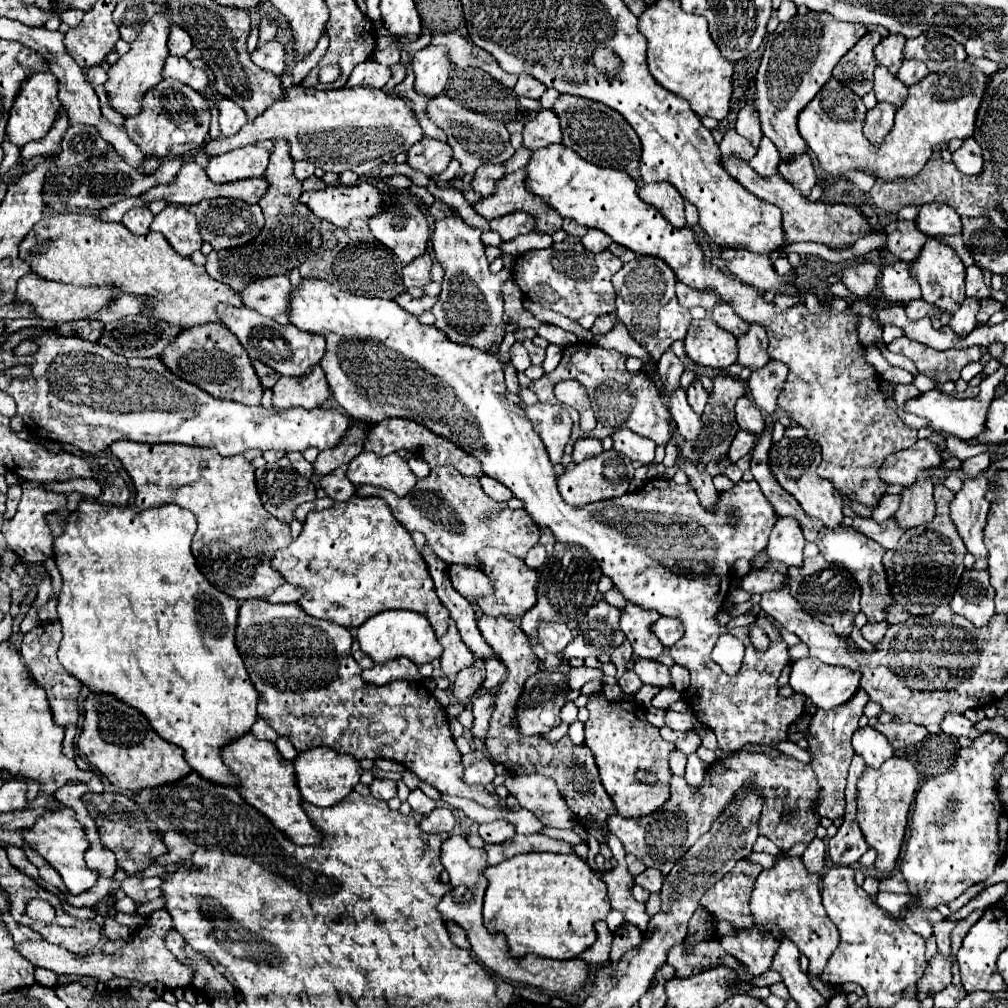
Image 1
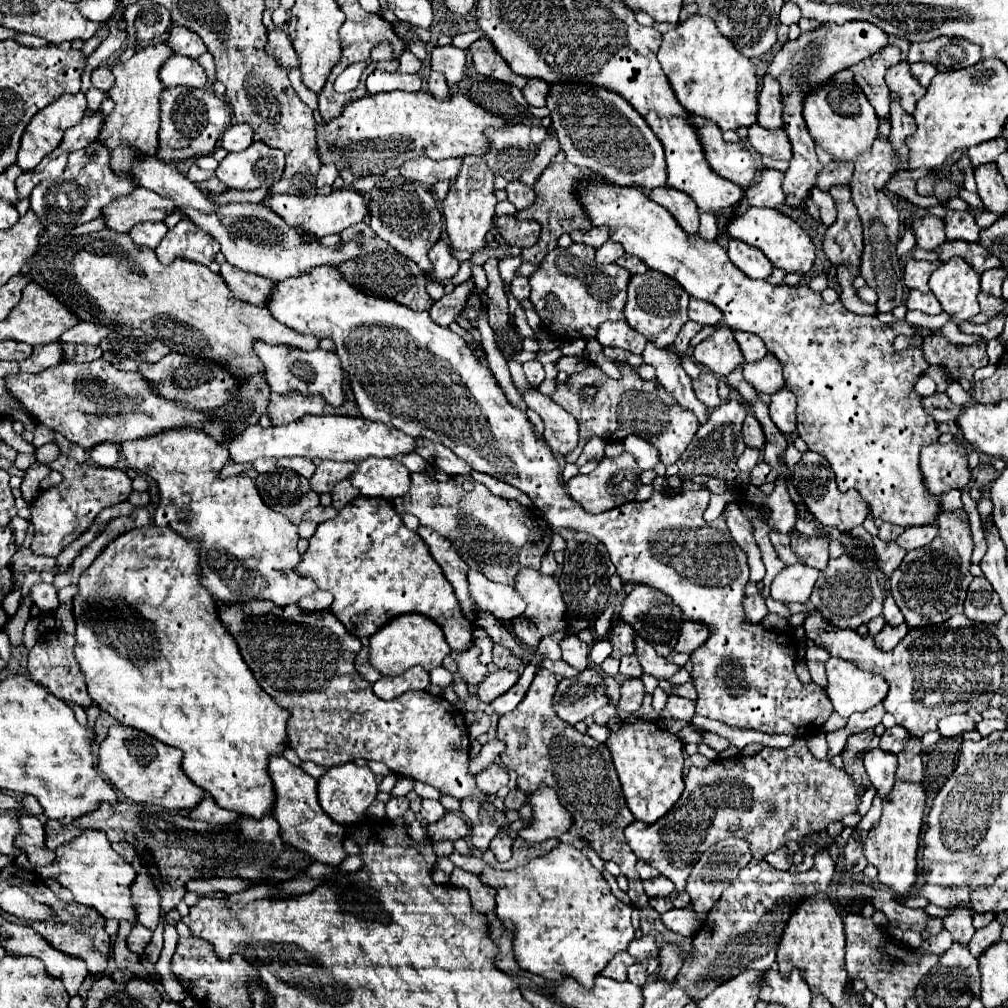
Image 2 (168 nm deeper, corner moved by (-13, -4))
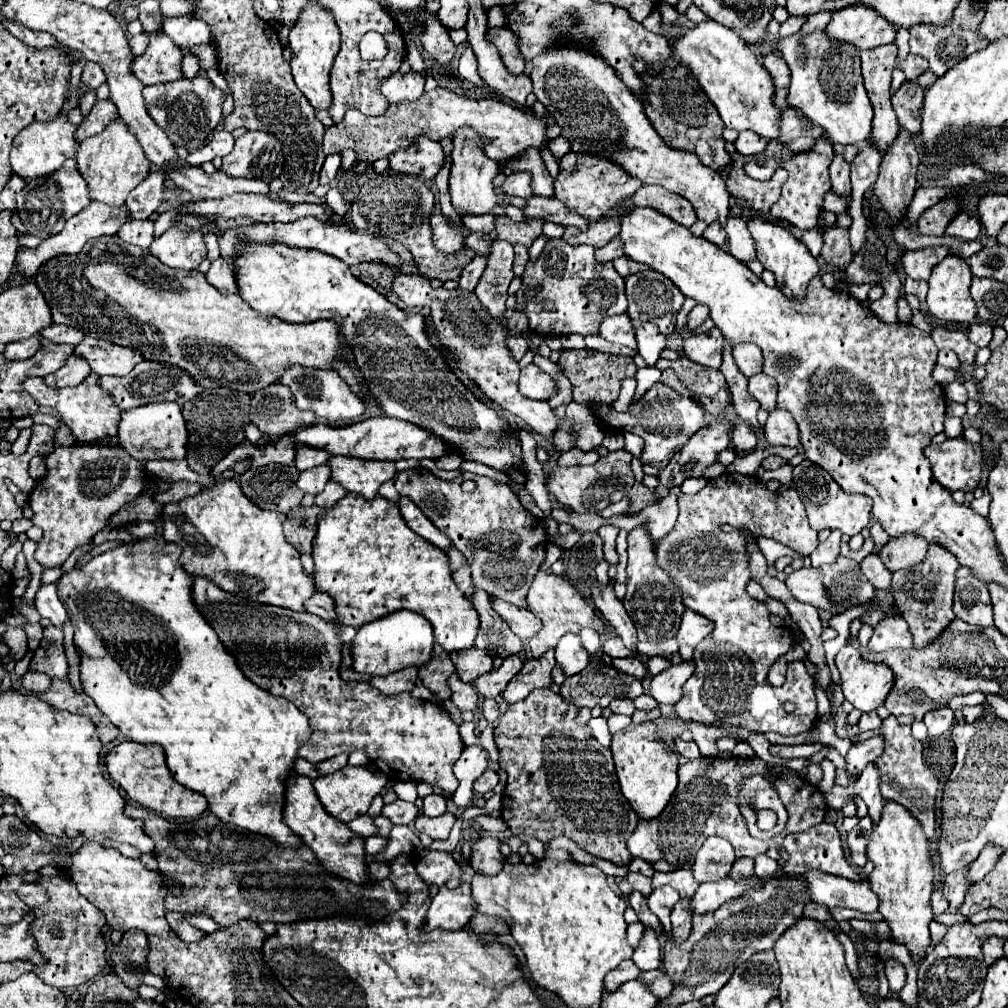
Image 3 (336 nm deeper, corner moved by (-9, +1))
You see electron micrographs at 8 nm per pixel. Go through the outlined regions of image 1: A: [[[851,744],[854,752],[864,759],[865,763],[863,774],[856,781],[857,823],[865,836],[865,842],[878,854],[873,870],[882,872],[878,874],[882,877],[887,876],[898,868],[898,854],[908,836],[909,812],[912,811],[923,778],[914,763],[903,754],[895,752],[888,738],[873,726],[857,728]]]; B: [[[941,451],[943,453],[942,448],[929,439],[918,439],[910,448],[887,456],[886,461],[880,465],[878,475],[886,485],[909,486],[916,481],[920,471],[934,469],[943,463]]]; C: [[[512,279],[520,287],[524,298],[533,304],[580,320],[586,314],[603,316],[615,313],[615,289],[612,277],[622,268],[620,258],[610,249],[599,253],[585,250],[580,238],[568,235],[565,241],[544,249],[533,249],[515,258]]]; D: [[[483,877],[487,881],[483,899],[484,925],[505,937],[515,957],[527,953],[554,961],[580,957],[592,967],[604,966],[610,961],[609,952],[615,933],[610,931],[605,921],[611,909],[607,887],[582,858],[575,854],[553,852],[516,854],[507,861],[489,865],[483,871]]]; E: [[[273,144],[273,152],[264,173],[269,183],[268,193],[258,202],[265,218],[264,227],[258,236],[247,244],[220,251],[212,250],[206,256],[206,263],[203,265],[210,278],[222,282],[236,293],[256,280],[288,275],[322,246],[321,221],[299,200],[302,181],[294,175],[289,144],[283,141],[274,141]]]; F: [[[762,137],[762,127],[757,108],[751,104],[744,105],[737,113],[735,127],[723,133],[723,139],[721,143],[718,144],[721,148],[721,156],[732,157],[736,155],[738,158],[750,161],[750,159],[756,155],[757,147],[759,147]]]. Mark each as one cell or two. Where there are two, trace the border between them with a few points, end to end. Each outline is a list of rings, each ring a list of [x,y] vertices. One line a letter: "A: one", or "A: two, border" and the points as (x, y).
A: two, border (896, 752), (878, 767), (865, 765)
B: one
C: one
D: two, border (604, 921), (599, 920), (594, 924), (595, 939), (579, 956)
E: one
F: two, border (734, 128), (736, 132), (756, 147)

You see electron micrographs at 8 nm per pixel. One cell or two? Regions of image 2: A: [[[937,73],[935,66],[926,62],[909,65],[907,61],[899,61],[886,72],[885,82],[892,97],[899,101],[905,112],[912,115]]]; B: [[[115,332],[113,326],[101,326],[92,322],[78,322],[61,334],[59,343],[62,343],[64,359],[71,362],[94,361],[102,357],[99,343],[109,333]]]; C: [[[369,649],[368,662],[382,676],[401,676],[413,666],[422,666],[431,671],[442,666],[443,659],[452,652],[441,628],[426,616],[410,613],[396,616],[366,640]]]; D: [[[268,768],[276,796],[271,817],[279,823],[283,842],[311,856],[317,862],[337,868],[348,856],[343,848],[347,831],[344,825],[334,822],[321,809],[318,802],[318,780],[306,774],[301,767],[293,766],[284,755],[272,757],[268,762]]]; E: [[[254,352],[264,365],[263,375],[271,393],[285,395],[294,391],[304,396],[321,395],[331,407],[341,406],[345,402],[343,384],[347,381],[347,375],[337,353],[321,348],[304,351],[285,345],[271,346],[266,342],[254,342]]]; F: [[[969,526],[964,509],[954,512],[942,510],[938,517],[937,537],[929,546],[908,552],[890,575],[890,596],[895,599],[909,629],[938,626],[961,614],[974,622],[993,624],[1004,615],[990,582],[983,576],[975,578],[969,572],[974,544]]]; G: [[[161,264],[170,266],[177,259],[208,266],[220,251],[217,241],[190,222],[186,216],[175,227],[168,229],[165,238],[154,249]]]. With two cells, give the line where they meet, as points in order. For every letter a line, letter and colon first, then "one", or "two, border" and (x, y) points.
A: two, border (910, 65), (909, 73), (926, 89)
B: two, border (62, 343), (85, 343), (97, 346)
C: one
D: one
E: one
F: two, border (973, 576), (968, 584), (963, 600), (964, 613)
G: one

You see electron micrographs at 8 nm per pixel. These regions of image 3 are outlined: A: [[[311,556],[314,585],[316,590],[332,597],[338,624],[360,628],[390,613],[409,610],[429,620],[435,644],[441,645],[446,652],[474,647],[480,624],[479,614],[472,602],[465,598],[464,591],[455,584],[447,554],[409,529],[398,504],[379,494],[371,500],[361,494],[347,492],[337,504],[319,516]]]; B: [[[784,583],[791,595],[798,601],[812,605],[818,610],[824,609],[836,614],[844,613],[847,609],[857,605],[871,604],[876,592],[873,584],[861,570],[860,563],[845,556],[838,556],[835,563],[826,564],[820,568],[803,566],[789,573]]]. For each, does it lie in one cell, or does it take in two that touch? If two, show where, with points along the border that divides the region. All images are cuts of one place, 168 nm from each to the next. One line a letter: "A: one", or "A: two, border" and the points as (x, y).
A: one
B: two, border (820, 568), (825, 593), (835, 611)

